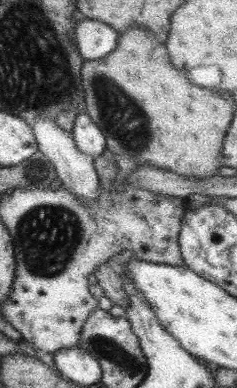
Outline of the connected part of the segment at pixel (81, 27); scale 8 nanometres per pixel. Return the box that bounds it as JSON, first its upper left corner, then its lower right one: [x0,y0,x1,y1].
[74,18,117,60]

